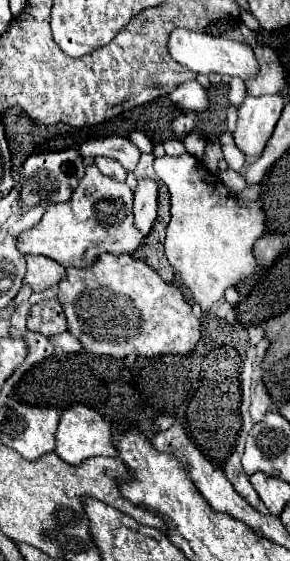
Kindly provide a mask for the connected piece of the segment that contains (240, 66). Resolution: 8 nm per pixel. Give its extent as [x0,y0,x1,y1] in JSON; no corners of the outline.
[168,29,258,81]

